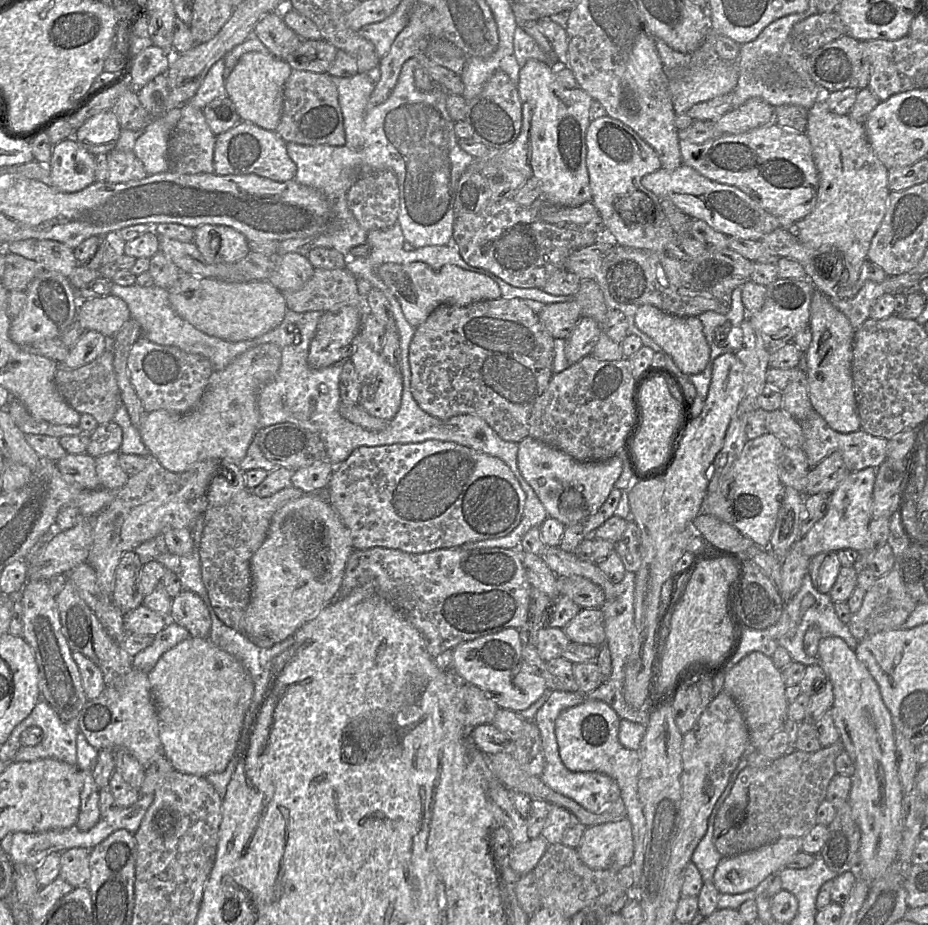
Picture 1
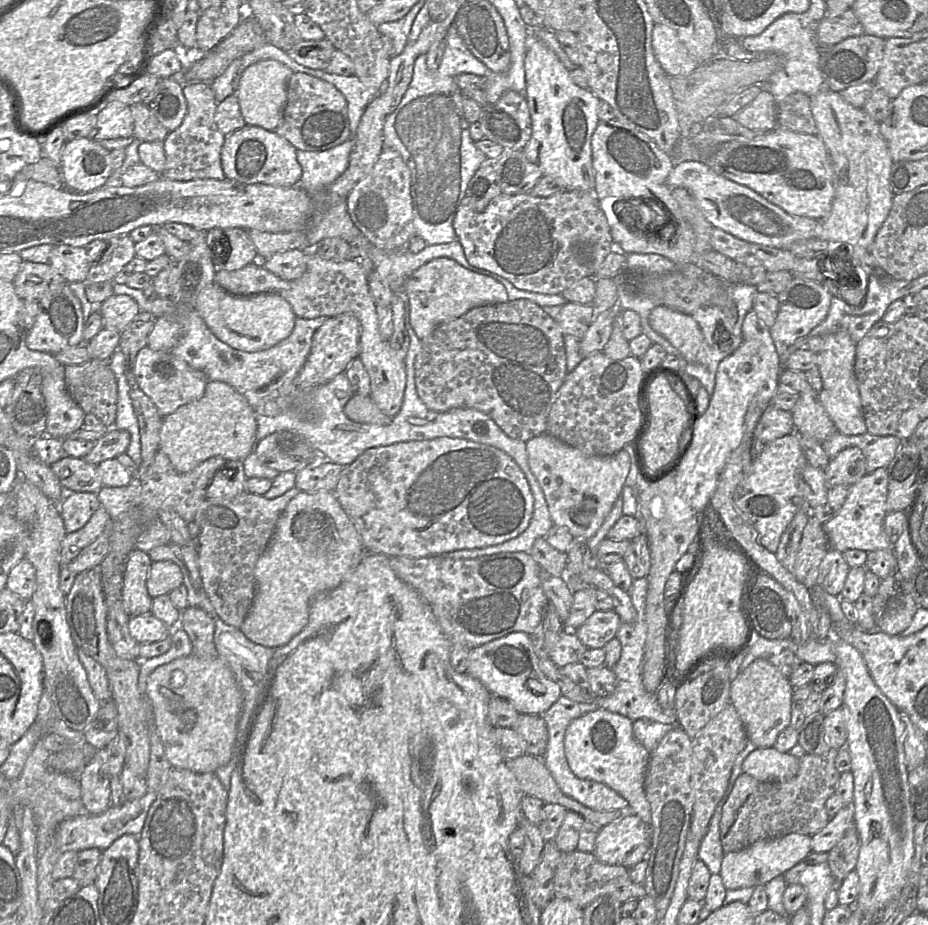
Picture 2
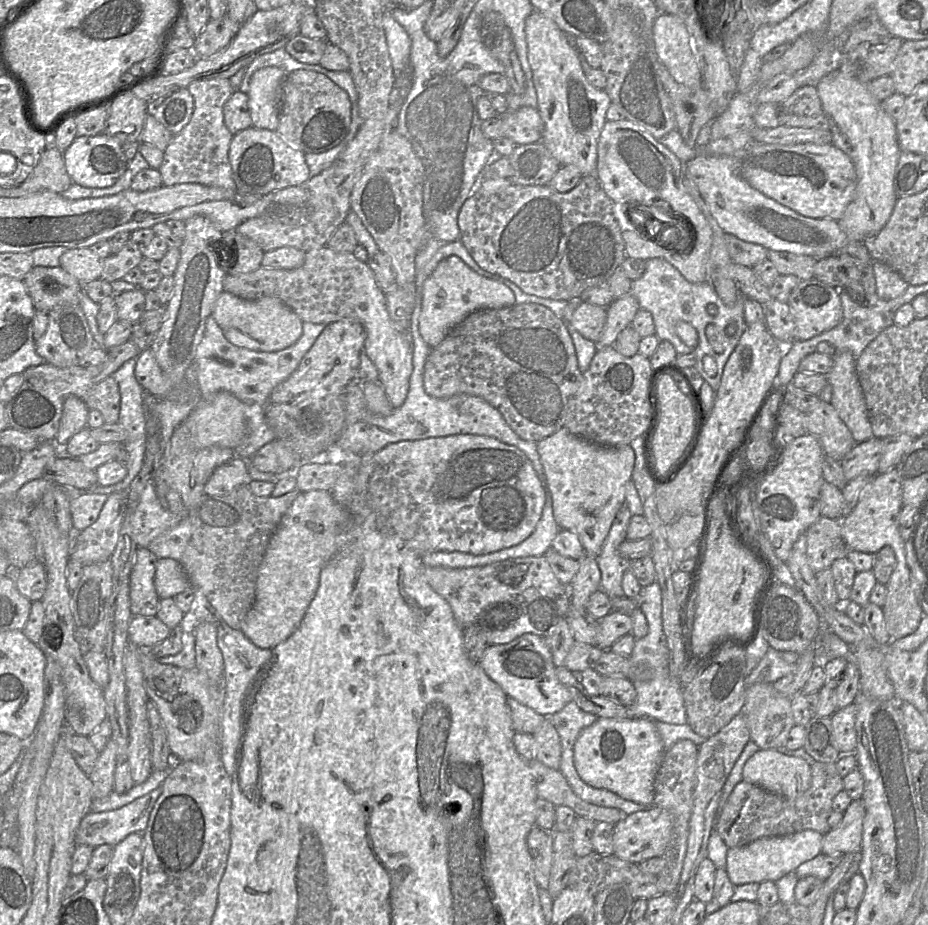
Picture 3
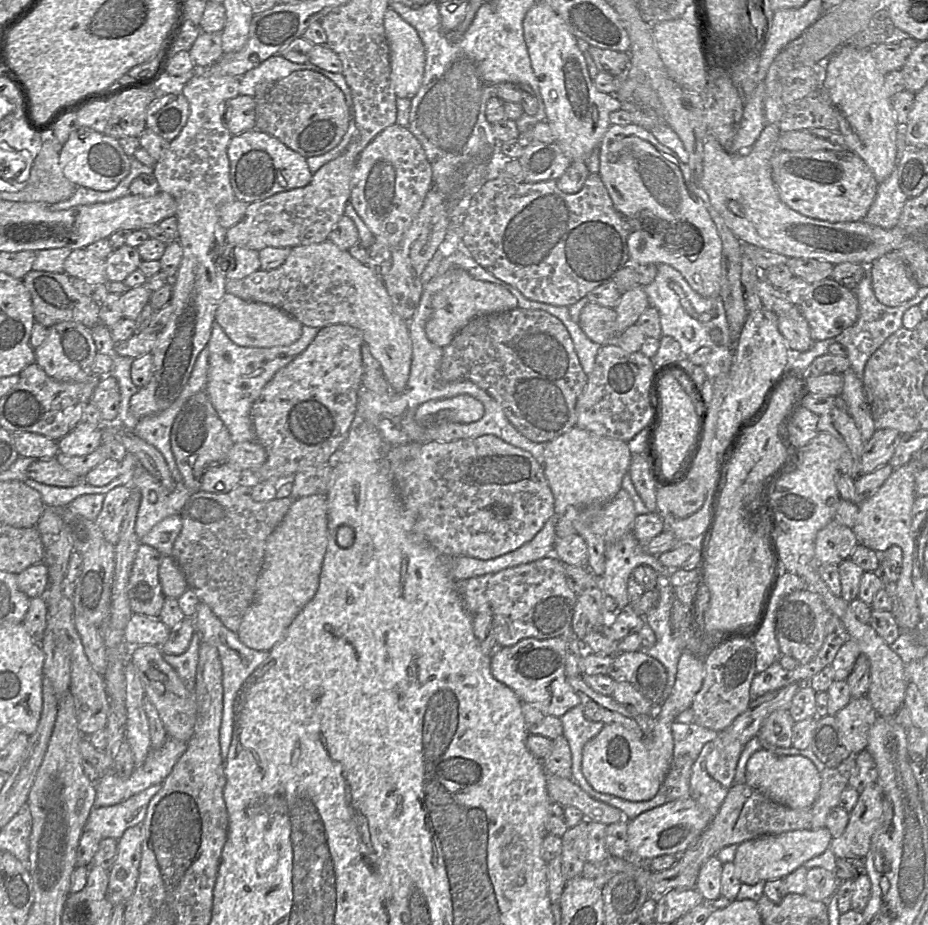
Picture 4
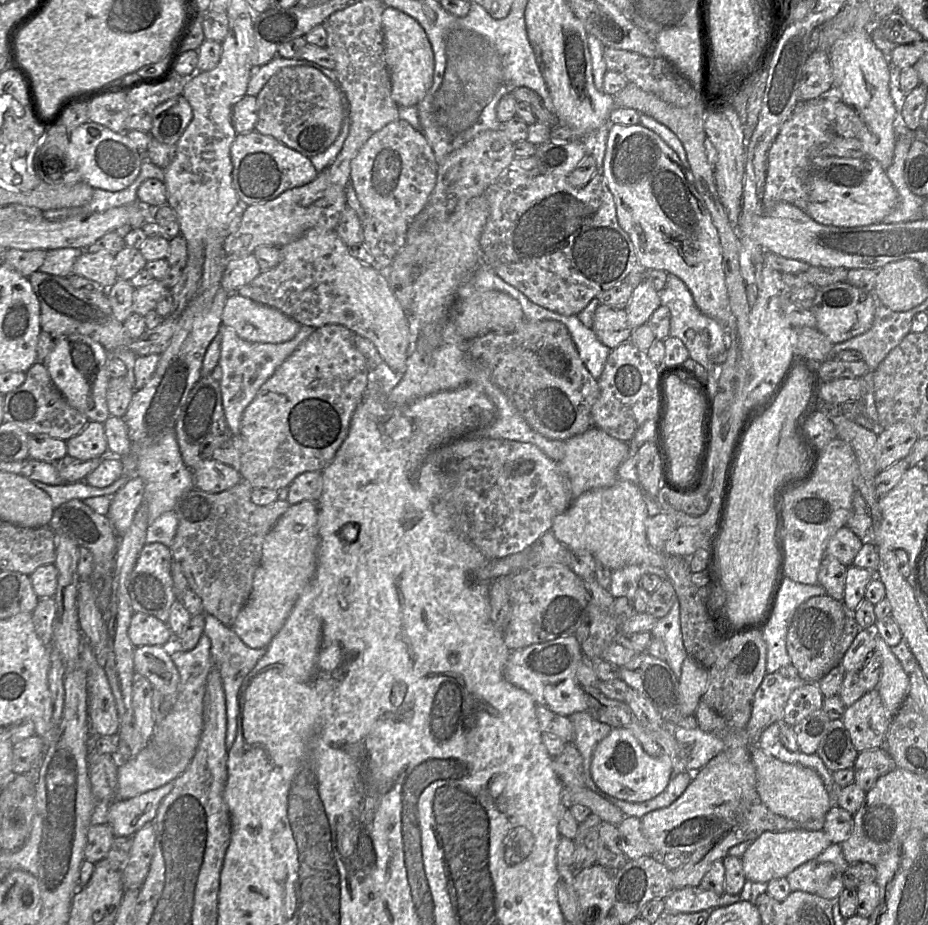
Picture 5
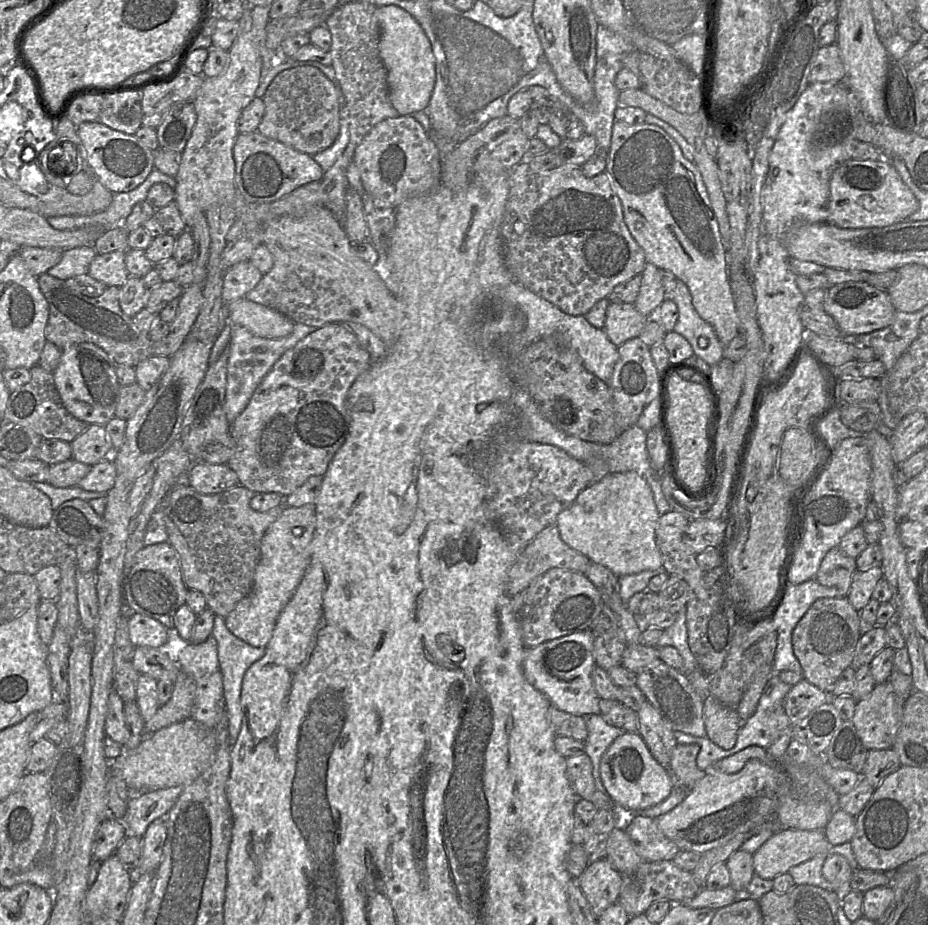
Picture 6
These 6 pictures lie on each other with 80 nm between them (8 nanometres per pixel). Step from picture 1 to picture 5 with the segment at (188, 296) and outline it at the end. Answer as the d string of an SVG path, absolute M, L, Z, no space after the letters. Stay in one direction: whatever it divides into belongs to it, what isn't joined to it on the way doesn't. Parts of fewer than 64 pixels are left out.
M236 293L227 296L222 312L222 324L232 328L243 340L278 344L291 340L301 325L279 310L254 302Z

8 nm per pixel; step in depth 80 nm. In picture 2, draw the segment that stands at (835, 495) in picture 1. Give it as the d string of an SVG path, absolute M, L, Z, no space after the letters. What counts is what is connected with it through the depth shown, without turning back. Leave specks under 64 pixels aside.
M879 468L867 473L858 482L850 486L849 494L838 512L823 524L823 530L829 538L831 548L840 552L858 549L871 552L879 549L894 551L894 543L884 530L884 518L888 514L886 501L888 494L888 473Z

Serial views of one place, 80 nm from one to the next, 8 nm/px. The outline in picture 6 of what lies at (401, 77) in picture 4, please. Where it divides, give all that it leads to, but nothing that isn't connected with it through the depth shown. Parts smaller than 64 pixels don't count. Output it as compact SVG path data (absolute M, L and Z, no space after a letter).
M377 6L376 16L381 30L380 57L387 70L391 104L401 116L425 111L436 80L435 57L428 37L417 20L399 6Z

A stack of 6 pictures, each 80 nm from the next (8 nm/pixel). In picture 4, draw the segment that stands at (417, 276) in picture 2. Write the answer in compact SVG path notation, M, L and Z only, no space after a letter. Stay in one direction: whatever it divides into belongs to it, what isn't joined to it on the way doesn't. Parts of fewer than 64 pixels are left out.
M449 271L449 282L432 296L432 315L425 326L428 339L438 347L446 347L473 318L482 314L502 313L518 307L516 298L502 286L479 281L466 271Z

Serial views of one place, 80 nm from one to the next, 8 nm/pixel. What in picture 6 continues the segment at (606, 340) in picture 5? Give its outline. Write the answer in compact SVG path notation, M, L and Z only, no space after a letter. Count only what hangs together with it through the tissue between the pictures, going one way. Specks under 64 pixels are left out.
M609 303L603 331L617 347L638 338L649 318L642 315L634 304Z

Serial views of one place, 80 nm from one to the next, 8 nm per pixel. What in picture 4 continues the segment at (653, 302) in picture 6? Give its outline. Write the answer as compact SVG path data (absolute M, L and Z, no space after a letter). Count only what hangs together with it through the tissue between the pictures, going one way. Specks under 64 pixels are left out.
M640 285L623 293L614 308L617 335L635 325L640 315L648 307L650 307L650 304L647 294Z

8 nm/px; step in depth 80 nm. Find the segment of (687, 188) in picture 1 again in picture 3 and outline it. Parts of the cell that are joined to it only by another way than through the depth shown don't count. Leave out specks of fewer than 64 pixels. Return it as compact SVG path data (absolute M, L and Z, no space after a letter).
M701 153L685 163L686 175L693 180L711 215L725 233L767 250L815 259L826 258L851 242L837 221L802 216L753 188L738 173L744 153L728 156Z

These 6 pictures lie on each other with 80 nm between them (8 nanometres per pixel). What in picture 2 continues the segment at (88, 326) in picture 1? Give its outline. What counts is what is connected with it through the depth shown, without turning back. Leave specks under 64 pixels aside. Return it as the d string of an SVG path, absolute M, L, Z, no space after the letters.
M116 295L96 306L102 316L103 327L122 331L140 312L137 302L128 295Z

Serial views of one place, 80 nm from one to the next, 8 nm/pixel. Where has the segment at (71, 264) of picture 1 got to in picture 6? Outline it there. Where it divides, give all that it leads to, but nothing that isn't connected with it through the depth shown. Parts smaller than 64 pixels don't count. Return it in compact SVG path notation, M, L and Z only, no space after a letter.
M126 251L97 254L89 266L88 275L107 287L122 287L130 278L125 265Z

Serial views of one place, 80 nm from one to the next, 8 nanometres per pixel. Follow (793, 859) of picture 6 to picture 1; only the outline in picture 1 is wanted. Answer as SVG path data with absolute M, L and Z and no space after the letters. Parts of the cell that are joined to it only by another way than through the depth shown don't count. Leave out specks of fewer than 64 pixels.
M801 837L781 838L758 849L734 856L722 857L713 876L713 883L720 893L739 894L755 889L769 875L786 868L792 858L802 851Z

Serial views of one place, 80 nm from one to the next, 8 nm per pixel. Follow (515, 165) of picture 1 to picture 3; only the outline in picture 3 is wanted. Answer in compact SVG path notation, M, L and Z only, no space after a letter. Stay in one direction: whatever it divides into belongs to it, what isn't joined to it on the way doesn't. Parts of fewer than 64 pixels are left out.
M533 10L525 23L528 62L544 132L541 143L562 166L575 166L584 176L595 175L598 139L606 123L609 96L592 86L582 69L580 52L549 18Z

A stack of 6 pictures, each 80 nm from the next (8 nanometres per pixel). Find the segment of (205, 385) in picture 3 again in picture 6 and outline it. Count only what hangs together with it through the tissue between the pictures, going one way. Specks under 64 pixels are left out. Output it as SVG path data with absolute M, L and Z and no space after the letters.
M295 323L293 332L282 338L269 339L254 335L246 328L232 326L230 330L229 356L227 361L227 383L225 393L225 414L229 424L245 409L256 388L271 370L275 362L289 349L316 329Z

